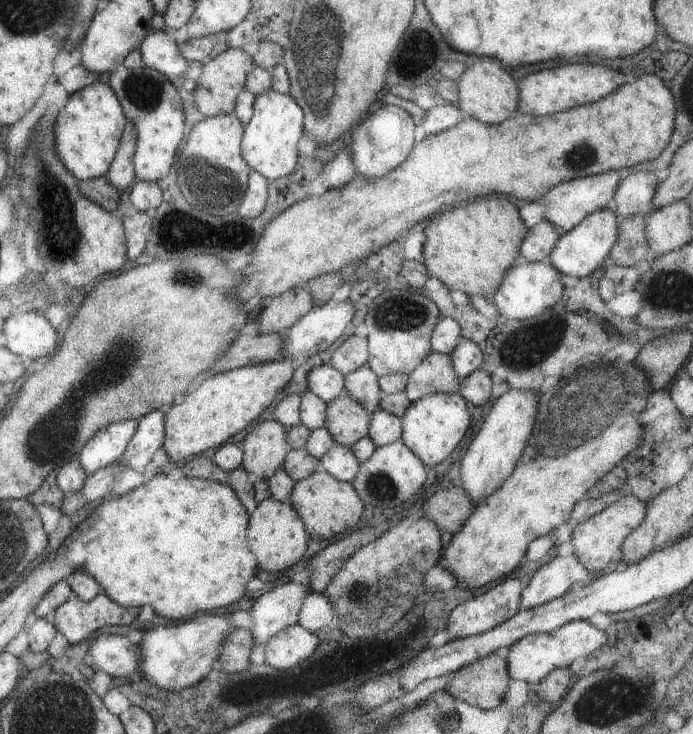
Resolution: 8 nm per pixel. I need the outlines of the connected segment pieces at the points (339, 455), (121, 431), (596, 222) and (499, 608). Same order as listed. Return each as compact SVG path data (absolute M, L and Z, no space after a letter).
M335 445L318 460L318 470L326 472L337 480L351 483L357 474L360 463L349 447Z
M137 419L117 421L97 430L77 452L79 466L91 474L115 462L123 454L137 423Z
M607 208L596 210L583 218L579 224L573 226L571 230L560 234L553 250L546 258L561 275L567 274L575 276L575 278L583 278L594 273L609 256L611 248L615 246L615 242L619 238L619 222L621 222L621 218L617 218L611 210L607 210Z
M507 578L495 584L490 590L483 594L474 596L461 604L458 604L449 612L445 634L448 640L465 638L474 634L479 634L500 625L504 620L511 618L512 614L518 611L519 599L524 584L517 578Z

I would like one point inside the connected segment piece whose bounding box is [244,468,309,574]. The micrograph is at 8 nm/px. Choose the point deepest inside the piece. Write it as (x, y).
(275, 535)

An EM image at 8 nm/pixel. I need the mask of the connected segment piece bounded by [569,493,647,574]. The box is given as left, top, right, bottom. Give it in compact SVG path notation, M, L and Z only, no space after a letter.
M625 493L619 500L615 500L597 514L580 522L571 531L571 538L569 538L573 556L588 572L594 574L603 570L611 560L619 560L620 546L623 540L641 524L645 518L646 508L645 501L635 498L631 493Z

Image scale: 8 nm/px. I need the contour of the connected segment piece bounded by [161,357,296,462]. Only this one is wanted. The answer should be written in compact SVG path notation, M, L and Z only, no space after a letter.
M283 357L277 361L249 364L249 366L217 372L203 380L194 389L189 389L164 413L164 439L161 448L165 450L169 462L184 462L192 456L201 454L203 450L223 445L227 438L237 434L239 430L243 430L251 420L255 420L273 402L277 394L291 382L291 376L295 369L293 360Z

